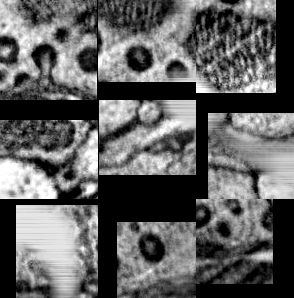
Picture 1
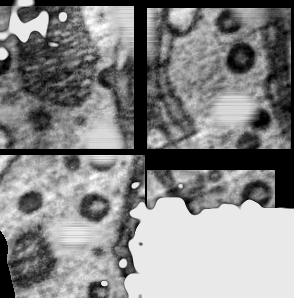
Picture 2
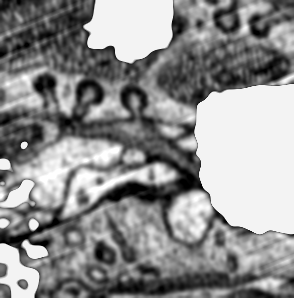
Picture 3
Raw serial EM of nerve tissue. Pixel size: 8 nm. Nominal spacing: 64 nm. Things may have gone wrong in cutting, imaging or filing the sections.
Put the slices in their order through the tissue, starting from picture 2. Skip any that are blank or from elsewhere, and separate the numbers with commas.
2, 1, 3

